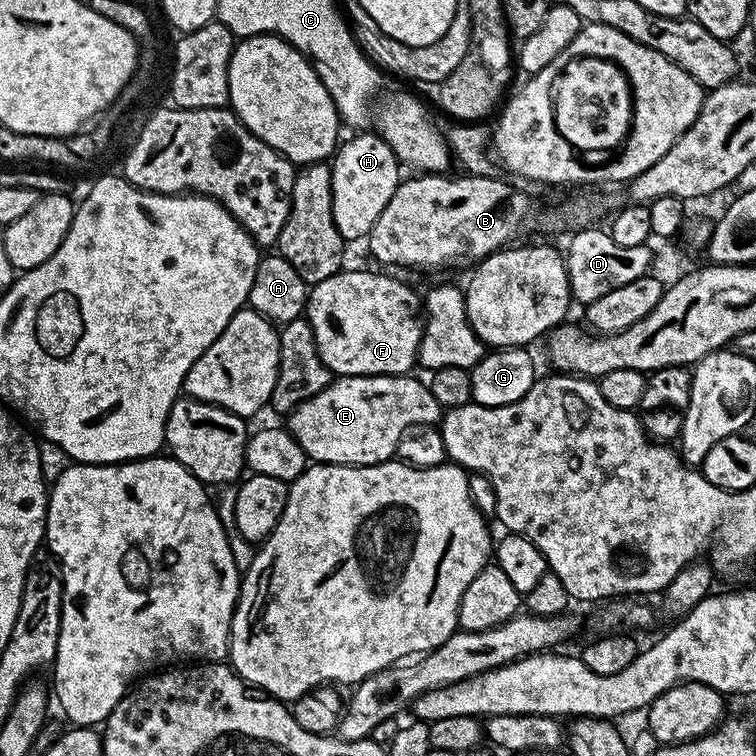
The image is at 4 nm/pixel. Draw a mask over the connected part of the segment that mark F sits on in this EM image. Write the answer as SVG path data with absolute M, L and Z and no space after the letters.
M341 270L322 282L311 285L306 319L314 330L318 354L337 377L341 376L402 376L413 371L420 335L424 333L422 296L408 284L383 276L380 272L347 272Z

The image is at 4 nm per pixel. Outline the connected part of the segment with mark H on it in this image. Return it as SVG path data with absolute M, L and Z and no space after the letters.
M368 131L352 134L337 147L330 160L334 226L338 226L338 234L345 242L368 237L374 222L378 222L378 214L386 210L386 202L394 198L394 190L402 179L402 165L392 147L375 131Z

